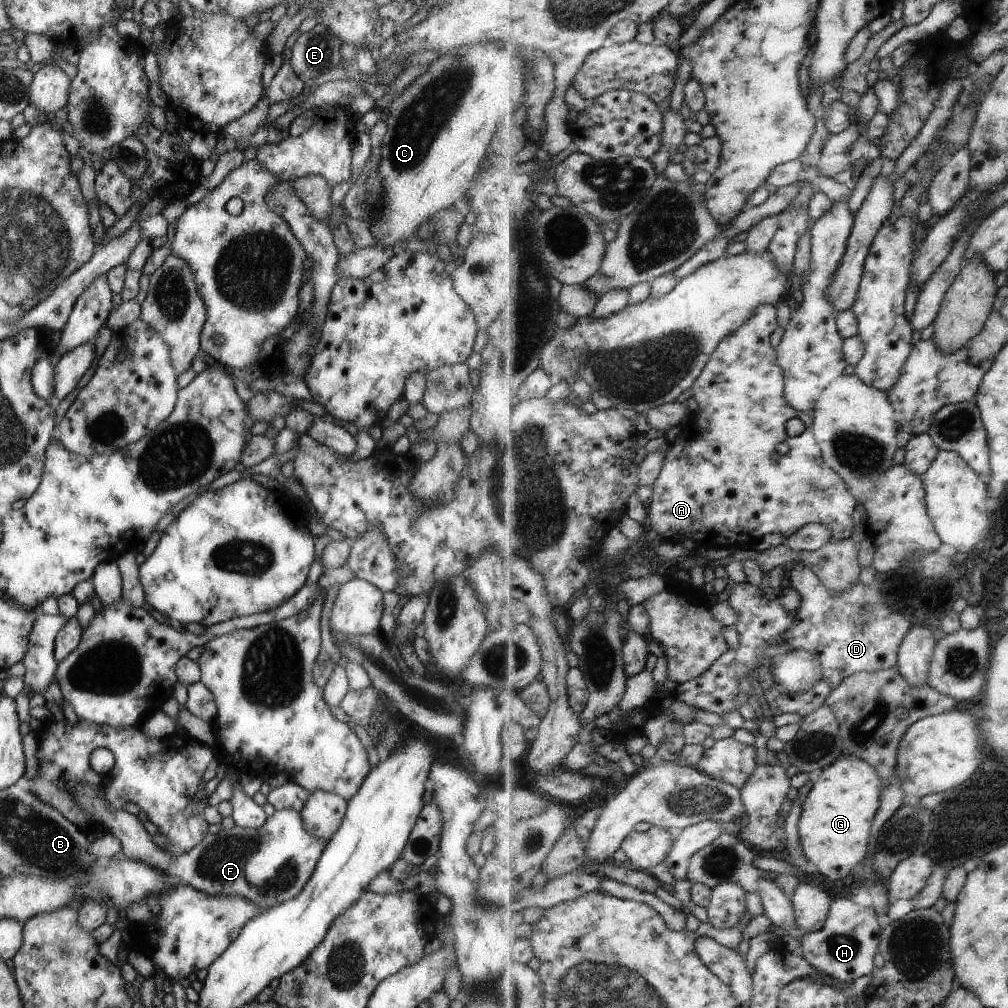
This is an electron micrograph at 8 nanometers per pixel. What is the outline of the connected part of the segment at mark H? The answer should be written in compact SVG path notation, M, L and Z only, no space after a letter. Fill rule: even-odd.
M841 897L833 900L826 926L821 930L807 933L801 938L802 955L823 973L841 982L852 982L859 976L867 976L875 970L875 957L880 950L881 926L878 914L871 907L861 906Z

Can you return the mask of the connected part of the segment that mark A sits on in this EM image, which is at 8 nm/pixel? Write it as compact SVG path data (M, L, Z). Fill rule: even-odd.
M775 305L760 307L760 310L745 327L740 328L733 335L727 336L726 339L719 343L718 350L714 352L711 360L707 363L706 370L701 372L701 376L691 386L693 401L696 401L700 413L691 414L683 422L682 427L670 438L663 470L657 482L652 486L652 497L647 503L650 528L661 534L667 541L673 541L680 546L690 545L693 548L749 548L753 547L758 540L761 540L767 534L778 532L788 538L811 523L821 523L830 526L833 541L853 538L853 534L855 534L853 512L855 512L855 506L857 506L858 502L847 486L846 480L843 480L843 477L839 476L839 473L836 473L835 469L832 469L823 458L822 448L819 446L814 433L813 412L806 413L793 408L784 397L786 376L781 365L778 364L778 353L771 346L771 334L777 330L777 324L779 322L777 322ZM791 418L799 418L805 426L802 434L797 437L789 436L787 428L785 428L785 424ZM781 442L787 442L788 444L789 451L786 455L777 452L777 444L781 444Z

